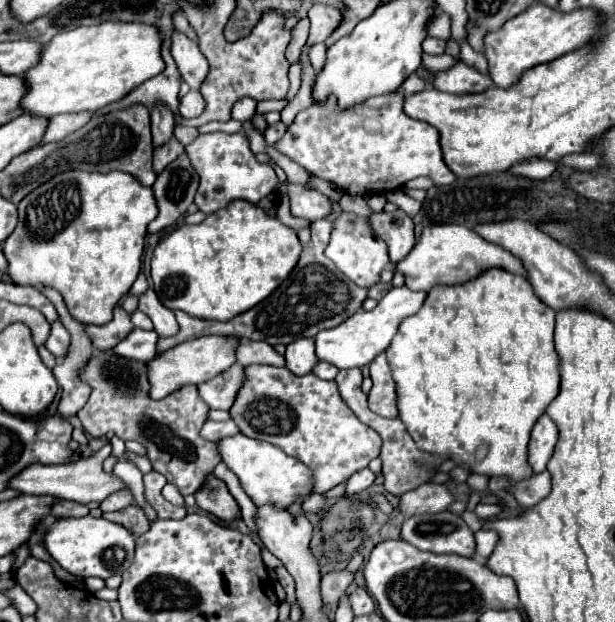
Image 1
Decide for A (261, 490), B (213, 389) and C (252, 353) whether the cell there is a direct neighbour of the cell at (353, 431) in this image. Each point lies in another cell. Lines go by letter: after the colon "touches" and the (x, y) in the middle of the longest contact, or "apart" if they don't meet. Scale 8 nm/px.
A: touches (285, 454)
B: touches (239, 389)
C: touches (264, 364)

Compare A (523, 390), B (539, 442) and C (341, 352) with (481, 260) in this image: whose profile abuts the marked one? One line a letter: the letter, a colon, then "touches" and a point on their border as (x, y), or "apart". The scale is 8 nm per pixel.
A: touches (477, 275)
B: apart
C: touches (414, 290)

